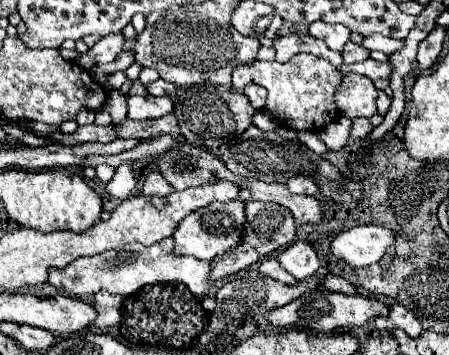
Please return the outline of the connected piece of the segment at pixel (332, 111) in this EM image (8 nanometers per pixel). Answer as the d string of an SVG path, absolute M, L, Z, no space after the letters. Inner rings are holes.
M295 55L287 63L279 61L255 61L251 67L239 65L233 73L233 87L241 89L245 85L263 85L267 89L265 109L271 117L293 131L319 131L325 123L337 119L337 105L333 93L341 81L341 73L331 67L329 61L311 55Z

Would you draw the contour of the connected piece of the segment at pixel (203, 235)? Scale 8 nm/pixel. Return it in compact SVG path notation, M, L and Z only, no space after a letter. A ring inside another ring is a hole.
M235 199L235 201L227 201L227 203L211 203L191 215L187 215L177 229L173 231L173 239L175 239L175 247L173 253L177 257L181 255L191 255L197 257L201 261L211 261L211 257L233 249L239 243L239 237L243 233L243 221L245 221L245 203Z

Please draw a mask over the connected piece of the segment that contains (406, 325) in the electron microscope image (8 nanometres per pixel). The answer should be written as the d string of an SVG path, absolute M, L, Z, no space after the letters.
M391 305L389 309L391 309L391 313L389 313L387 321L385 321L385 317L377 317L375 319L375 327L379 331L383 331L385 327L387 329L395 329L397 327L397 329L403 329L409 337L417 337L423 331L421 321L411 313L411 309L399 307L399 305Z

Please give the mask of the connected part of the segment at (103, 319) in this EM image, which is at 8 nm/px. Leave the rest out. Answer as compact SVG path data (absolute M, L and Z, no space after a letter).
M99 291L93 295L93 307L97 311L97 317L89 325L89 329L101 329L103 333L111 333L111 329L121 323L121 297L115 297L107 291Z

